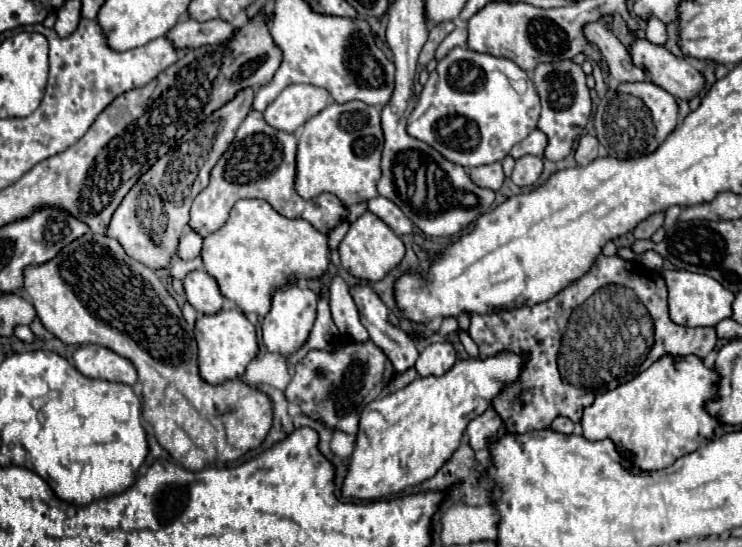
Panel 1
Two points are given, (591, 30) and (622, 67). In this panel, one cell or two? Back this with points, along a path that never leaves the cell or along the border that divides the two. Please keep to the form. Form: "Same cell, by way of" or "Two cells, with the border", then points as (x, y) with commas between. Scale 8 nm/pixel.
Same cell, by way of (612, 48)

